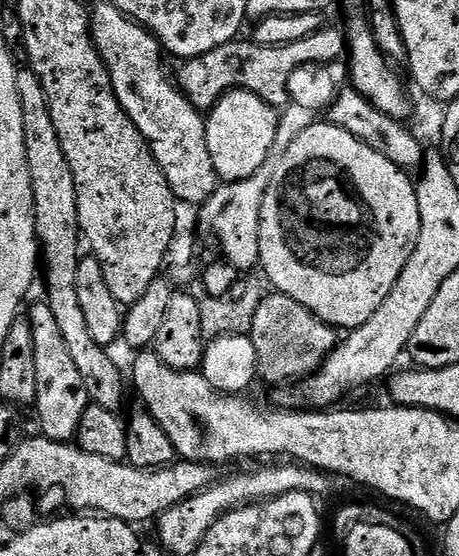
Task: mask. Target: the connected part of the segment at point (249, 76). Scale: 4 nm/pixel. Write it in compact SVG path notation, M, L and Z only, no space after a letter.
M323 27L313 36L299 41L290 41L286 45L259 45L253 39L235 39L226 45L216 47L199 57L191 57L178 69L176 84L185 93L190 104L199 111L206 111L227 91L245 89L247 93L255 93L265 105L279 107L287 104L286 84L301 65L329 63L343 56L347 48L347 38L341 29Z

